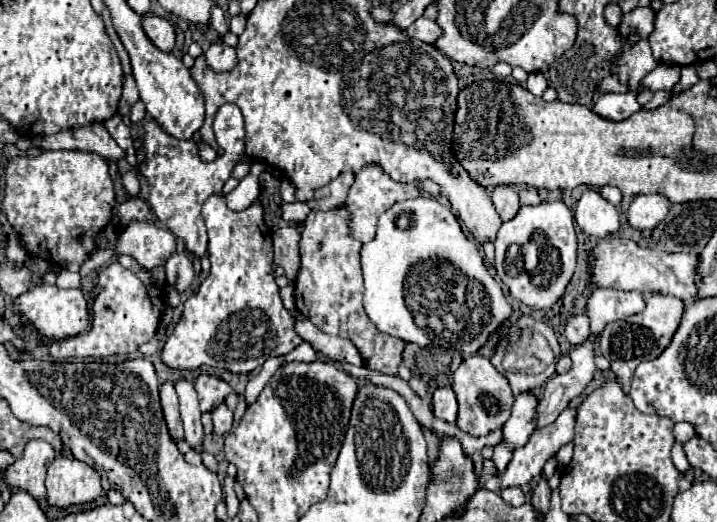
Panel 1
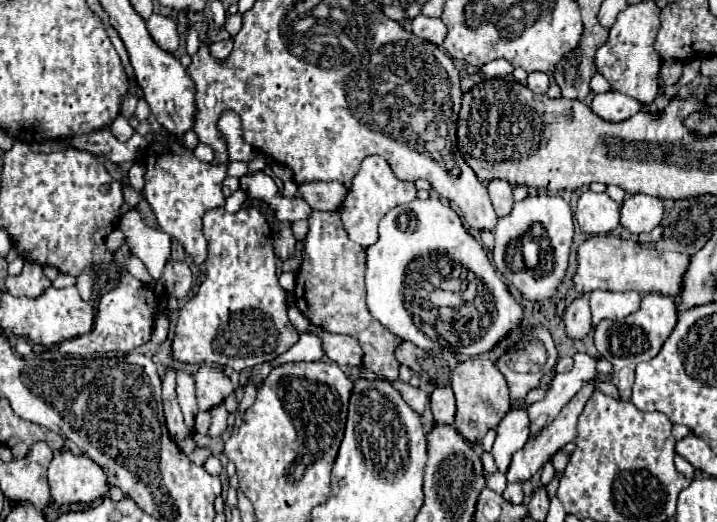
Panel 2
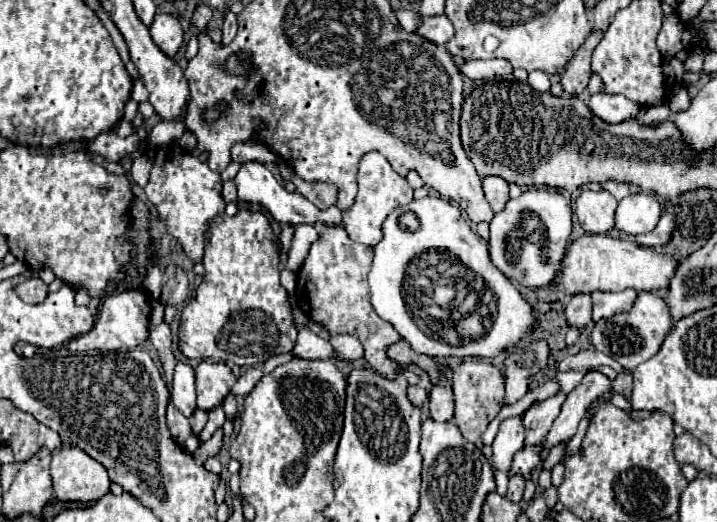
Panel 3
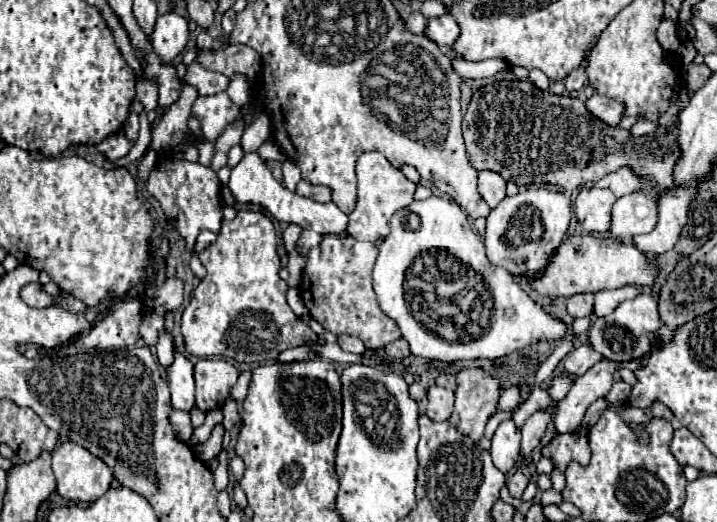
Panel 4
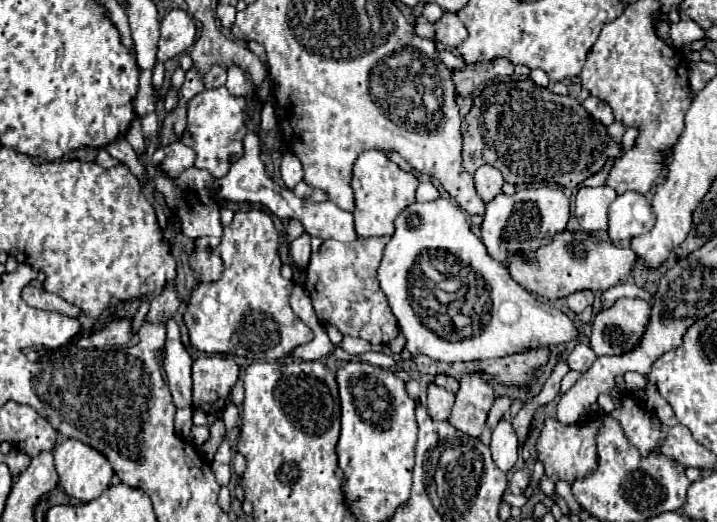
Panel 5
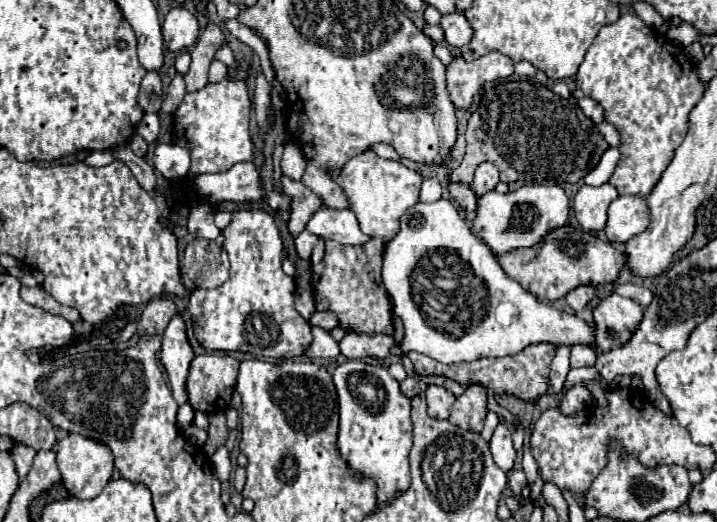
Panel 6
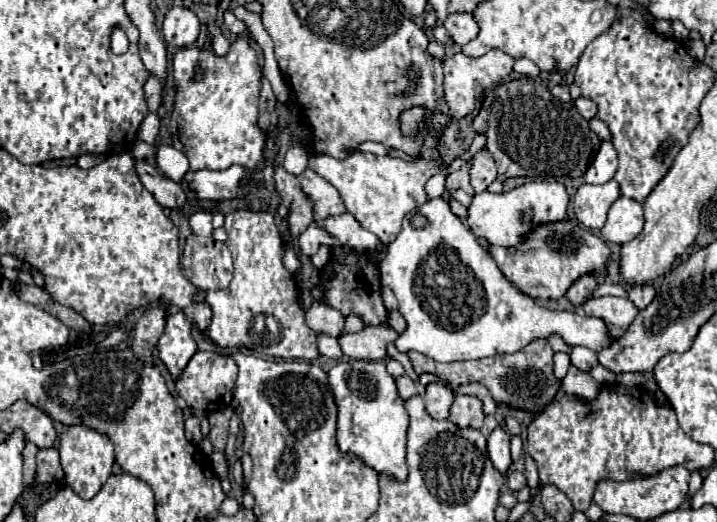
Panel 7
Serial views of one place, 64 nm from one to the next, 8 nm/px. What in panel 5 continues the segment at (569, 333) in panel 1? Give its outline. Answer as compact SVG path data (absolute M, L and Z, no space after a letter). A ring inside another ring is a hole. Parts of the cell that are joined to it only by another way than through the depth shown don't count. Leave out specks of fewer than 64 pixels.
M584 290L584 292L574 292L574 294L570 294L570 296L566 298L566 302L568 302L568 308L570 308L572 312L582 314L582 312L584 312L584 308L592 306L594 298L596 298L596 296L594 296L592 292Z

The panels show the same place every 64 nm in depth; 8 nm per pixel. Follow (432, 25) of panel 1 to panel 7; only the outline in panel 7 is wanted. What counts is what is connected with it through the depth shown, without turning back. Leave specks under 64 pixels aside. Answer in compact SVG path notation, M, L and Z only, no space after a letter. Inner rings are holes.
M450 14L444 20L444 28L448 30L452 42L460 46L468 44L478 36L478 24L476 20L472 20L470 14Z

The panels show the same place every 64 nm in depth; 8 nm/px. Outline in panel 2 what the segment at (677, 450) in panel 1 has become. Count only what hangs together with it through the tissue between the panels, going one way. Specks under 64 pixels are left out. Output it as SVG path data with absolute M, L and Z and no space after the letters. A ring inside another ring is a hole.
M676 454L676 456L674 456L674 464L676 464L676 470L678 470L680 474L684 474L688 480L694 478L694 468L692 468L692 464L690 464L686 458L682 458L680 454Z

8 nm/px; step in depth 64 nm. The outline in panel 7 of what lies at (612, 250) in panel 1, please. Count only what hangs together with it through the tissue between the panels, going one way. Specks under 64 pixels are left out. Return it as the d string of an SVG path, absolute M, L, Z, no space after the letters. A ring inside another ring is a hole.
M570 220L544 224L544 228L536 228L536 232L516 248L490 246L488 250L502 274L524 294L538 300L562 298L566 290L586 274L600 274L600 278L608 276L610 248L606 246L606 242L600 236L582 230L576 222Z

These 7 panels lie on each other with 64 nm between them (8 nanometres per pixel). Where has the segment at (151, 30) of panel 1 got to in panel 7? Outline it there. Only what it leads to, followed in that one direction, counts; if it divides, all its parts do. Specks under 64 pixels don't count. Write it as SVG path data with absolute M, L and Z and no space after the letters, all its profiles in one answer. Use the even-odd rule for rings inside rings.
M174 6L162 24L162 34L166 44L174 48L192 46L200 34L200 20L196 14L184 6Z

